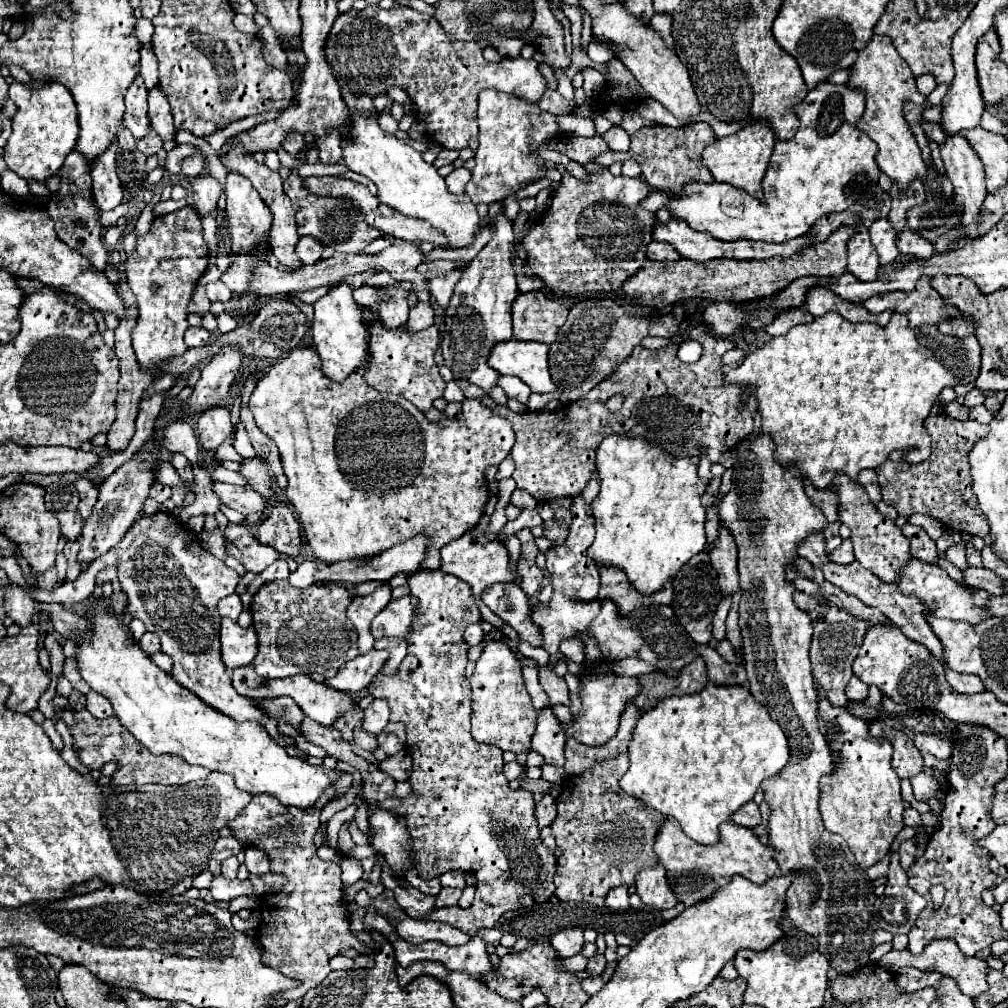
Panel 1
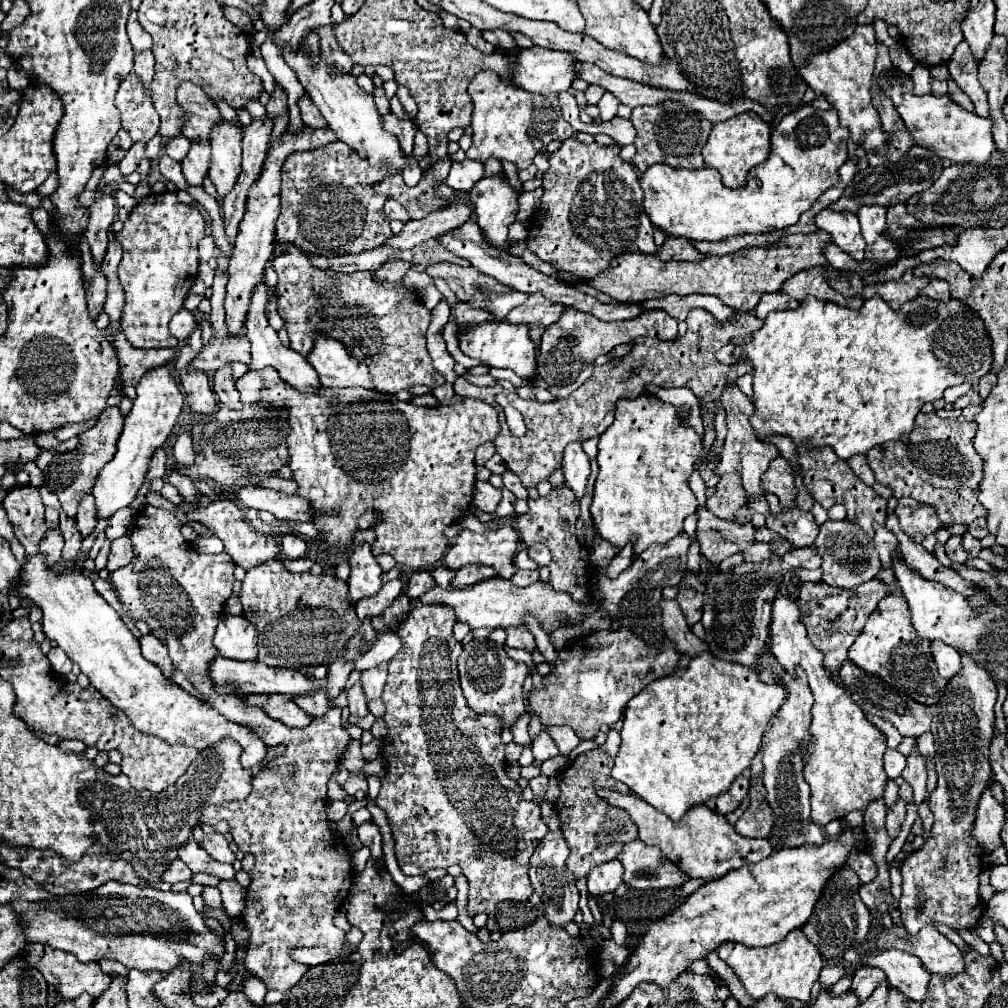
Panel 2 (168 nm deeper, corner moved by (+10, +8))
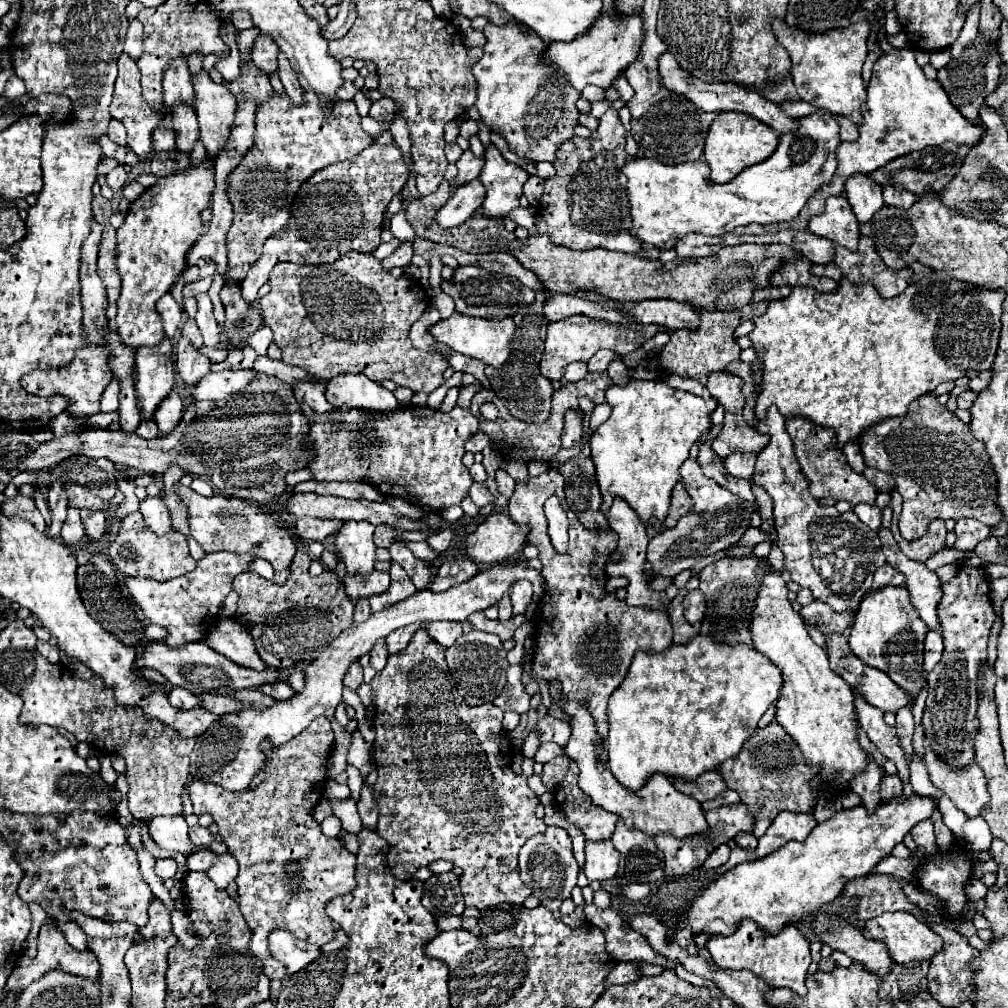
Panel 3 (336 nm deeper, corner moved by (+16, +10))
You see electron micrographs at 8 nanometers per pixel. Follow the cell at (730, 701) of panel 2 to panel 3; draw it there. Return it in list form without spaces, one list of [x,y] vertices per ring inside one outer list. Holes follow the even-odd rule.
[[[696,635],[688,643],[672,643],[668,649],[664,649],[660,653],[638,651],[634,655],[634,661],[630,665],[630,671],[628,671],[624,683],[610,697],[610,705],[608,705],[608,737],[606,737],[608,767],[612,769],[614,777],[632,793],[636,793],[648,781],[648,777],[652,773],[656,773],[656,771],[666,775],[666,777],[680,777],[680,779],[696,779],[696,777],[700,777],[706,771],[714,771],[716,765],[720,765],[722,761],[726,761],[730,757],[736,757],[736,753],[740,751],[744,741],[756,731],[756,725],[758,725],[760,717],[778,699],[780,687],[782,687],[782,673],[780,673],[780,669],[772,661],[768,661],[768,657],[764,657],[758,649],[748,647],[748,645],[734,645],[732,647],[732,645],[722,645],[718,641],[712,641],[712,637]]]

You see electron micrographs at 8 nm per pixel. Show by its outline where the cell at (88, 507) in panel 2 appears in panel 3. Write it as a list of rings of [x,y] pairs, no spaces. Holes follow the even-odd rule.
[[[82,509],[80,515],[86,527],[88,539],[100,541],[106,535],[106,515],[102,511],[90,511],[90,509]]]

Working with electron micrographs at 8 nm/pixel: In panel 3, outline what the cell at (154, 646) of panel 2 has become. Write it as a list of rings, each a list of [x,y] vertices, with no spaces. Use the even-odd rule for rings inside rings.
[[[172,687],[172,693],[168,699],[170,699],[170,705],[174,705],[176,709],[196,709],[196,705],[198,705],[196,695],[188,693],[182,687]]]

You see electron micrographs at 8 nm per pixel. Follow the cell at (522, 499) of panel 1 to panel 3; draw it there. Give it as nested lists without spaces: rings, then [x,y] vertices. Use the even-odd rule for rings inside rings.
[[[502,469],[496,471],[496,483],[498,483],[498,493],[502,493],[504,497],[510,497],[514,493],[514,485],[516,481]]]

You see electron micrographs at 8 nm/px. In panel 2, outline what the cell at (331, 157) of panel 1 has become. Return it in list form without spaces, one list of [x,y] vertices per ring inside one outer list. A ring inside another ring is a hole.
[[[304,95],[300,101],[300,113],[302,113],[302,121],[306,127],[314,127],[314,129],[322,129],[322,127],[328,127],[326,119],[320,115],[320,111],[314,107],[312,99],[308,95]]]

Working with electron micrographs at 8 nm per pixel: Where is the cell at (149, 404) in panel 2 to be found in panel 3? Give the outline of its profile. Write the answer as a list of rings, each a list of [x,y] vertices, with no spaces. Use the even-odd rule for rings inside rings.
[[[164,335],[164,341],[160,341],[156,349],[136,349],[136,371],[136,393],[142,401],[144,415],[150,417],[174,387],[176,373],[172,363],[172,341]]]

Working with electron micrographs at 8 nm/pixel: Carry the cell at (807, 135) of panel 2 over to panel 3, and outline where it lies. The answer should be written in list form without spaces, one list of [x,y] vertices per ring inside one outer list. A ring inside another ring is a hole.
[[[820,109],[814,115],[802,117],[800,119],[800,129],[796,133],[788,133],[780,137],[778,149],[774,151],[772,157],[766,161],[752,165],[750,169],[744,169],[736,179],[724,185],[716,185],[708,179],[710,169],[708,163],[701,158],[690,163],[680,163],[680,165],[664,165],[652,159],[630,159],[622,173],[628,177],[626,183],[626,193],[630,201],[630,217],[632,217],[632,229],[630,233],[638,237],[642,243],[648,243],[660,251],[672,249],[680,237],[686,233],[702,233],[702,235],[724,235],[734,231],[740,225],[750,225],[750,223],[782,223],[794,219],[800,209],[806,205],[806,201],[812,197],[816,189],[820,189],[824,183],[828,183],[836,171],[836,145],[840,143],[838,137],[838,123],[834,115],[828,111]]]

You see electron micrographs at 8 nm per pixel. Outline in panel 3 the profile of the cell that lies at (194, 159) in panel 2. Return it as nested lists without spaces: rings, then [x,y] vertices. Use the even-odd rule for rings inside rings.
[[[178,105],[170,115],[174,123],[174,133],[176,133],[176,149],[188,153],[200,137],[198,125],[196,125],[196,113],[190,105]]]

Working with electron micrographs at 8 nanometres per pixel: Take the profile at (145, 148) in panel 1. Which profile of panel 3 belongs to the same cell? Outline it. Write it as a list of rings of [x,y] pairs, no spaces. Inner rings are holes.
[[[118,165],[116,169],[112,169],[112,171],[106,175],[106,181],[108,181],[108,185],[112,187],[112,191],[120,191],[120,189],[126,185],[126,181],[128,181],[128,173],[124,171],[122,165]]]

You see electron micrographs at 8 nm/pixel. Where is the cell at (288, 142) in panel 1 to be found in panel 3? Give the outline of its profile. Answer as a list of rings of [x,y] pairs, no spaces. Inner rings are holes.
[[[262,33],[256,37],[254,41],[254,49],[252,49],[252,59],[254,63],[264,71],[264,73],[272,73],[274,69],[278,69],[276,65],[276,55],[278,55],[278,49],[272,41],[272,37],[264,37]]]

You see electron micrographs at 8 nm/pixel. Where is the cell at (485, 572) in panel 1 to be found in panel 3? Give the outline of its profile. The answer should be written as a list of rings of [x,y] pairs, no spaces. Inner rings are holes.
[[[492,513],[464,539],[466,553],[482,565],[502,563],[524,547],[528,531],[526,525],[512,523],[504,513]]]

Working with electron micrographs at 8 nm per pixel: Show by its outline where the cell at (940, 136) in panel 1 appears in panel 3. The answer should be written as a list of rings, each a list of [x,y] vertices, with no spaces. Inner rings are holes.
[[[880,31],[878,35],[878,45],[880,45],[880,51],[882,55],[878,57],[878,61],[874,63],[874,75],[870,79],[870,87],[868,87],[868,99],[866,99],[866,105],[864,105],[864,111],[862,111],[862,125],[860,125],[860,137],[852,143],[840,143],[838,149],[836,149],[836,159],[838,159],[838,167],[836,167],[836,173],[832,177],[832,181],[828,181],[828,185],[824,185],[824,189],[818,189],[814,195],[812,195],[812,201],[808,201],[808,205],[804,205],[804,209],[800,211],[800,215],[788,223],[778,223],[778,225],[748,225],[748,227],[740,227],[736,229],[734,233],[774,233],[774,231],[780,231],[780,229],[796,229],[796,231],[804,231],[810,217],[814,215],[820,215],[824,211],[824,201],[830,197],[830,195],[840,195],[842,189],[844,189],[844,183],[846,179],[852,175],[852,173],[872,173],[872,169],[880,169],[880,165],[886,165],[888,161],[896,159],[896,157],[902,157],[902,155],[908,155],[912,151],[918,151],[918,149],[924,149],[928,145],[942,145],[946,141],[952,141],[952,143],[966,143],[966,145],[976,145],[982,135],[984,135],[984,127],[982,125],[974,125],[970,121],[966,121],[960,111],[948,101],[948,95],[944,93],[942,85],[936,81],[936,79],[928,79],[922,71],[922,67],[916,63],[914,59],[914,53],[910,49],[896,49],[892,47],[888,41],[886,41],[886,31]]]

